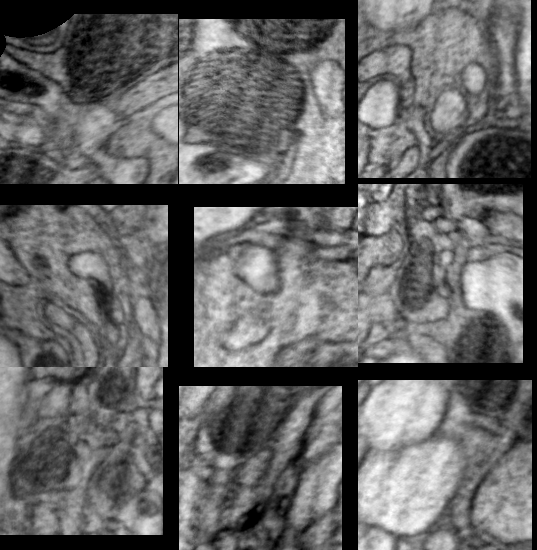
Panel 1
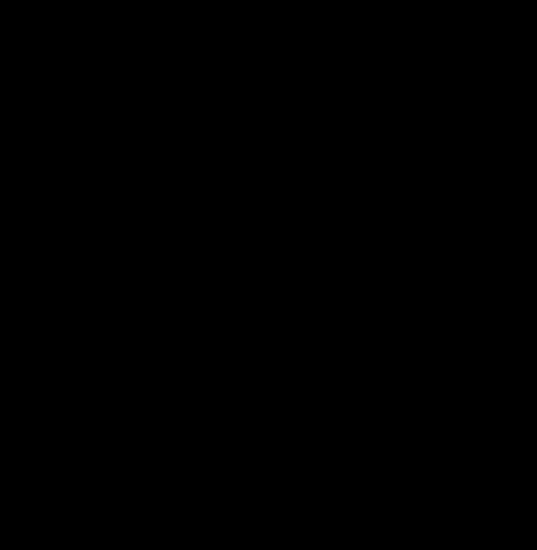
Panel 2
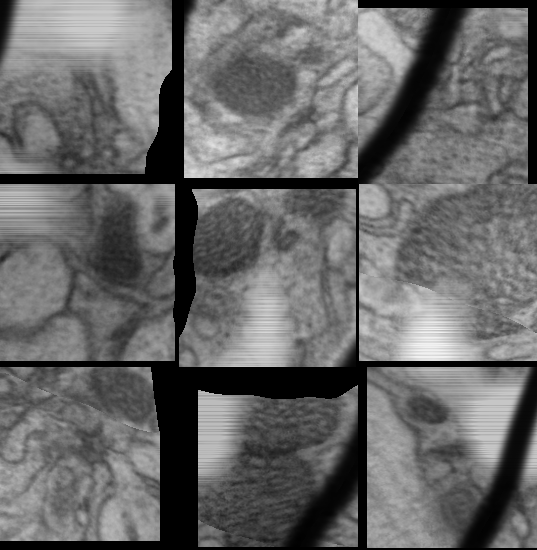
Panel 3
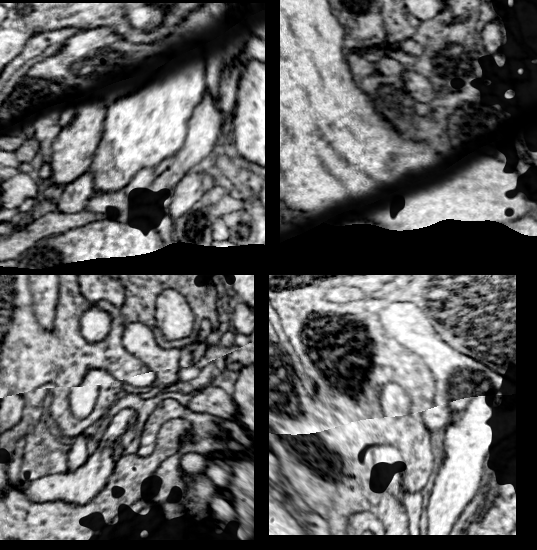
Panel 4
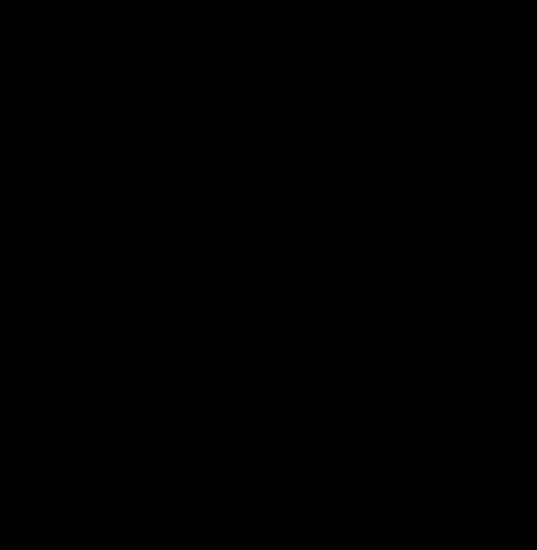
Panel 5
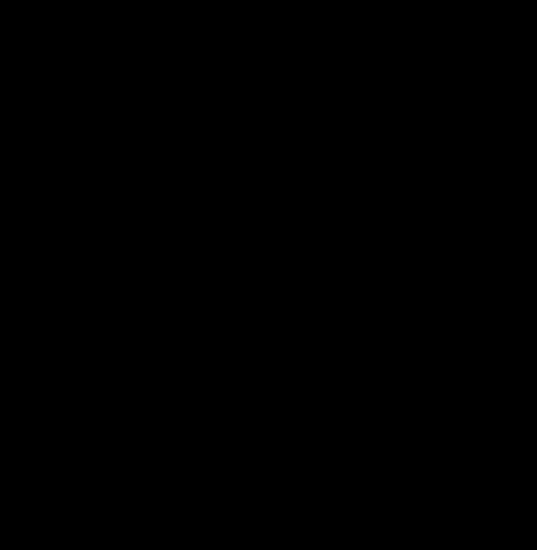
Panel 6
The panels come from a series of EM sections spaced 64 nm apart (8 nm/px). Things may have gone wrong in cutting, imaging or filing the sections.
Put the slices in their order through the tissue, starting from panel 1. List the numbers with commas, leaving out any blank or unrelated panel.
1, 3, 4

